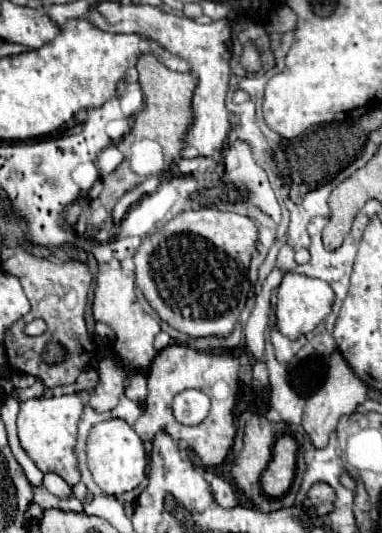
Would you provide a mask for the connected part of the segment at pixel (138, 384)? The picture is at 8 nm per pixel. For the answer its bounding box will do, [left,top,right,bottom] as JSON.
[125,373,147,403]

